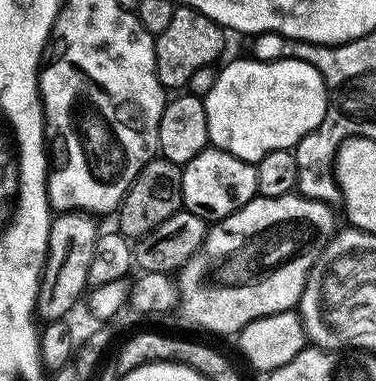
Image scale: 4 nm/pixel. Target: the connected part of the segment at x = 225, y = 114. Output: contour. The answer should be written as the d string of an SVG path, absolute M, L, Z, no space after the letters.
M243 58L221 65L216 86L204 98L210 144L241 160L257 162L272 150L293 149L320 122L328 97L322 76L303 60Z

